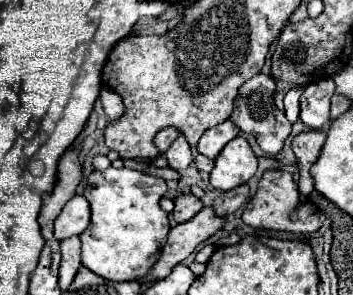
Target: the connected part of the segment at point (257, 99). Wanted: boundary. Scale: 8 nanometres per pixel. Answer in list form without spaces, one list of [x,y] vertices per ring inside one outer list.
[[[256,74],[254,78],[246,80],[240,90],[238,90],[238,96],[234,100],[236,108],[230,116],[230,120],[240,126],[242,132],[248,132],[248,134],[254,134],[258,146],[274,156],[282,150],[288,134],[290,134],[290,128],[292,124],[288,122],[288,118],[284,116],[284,112],[280,112],[276,106],[274,106],[274,100],[272,100],[272,94],[274,94],[274,82],[272,82],[272,76],[266,76],[266,74]]]

